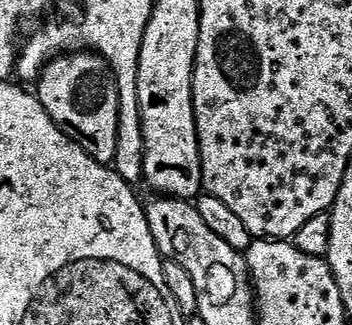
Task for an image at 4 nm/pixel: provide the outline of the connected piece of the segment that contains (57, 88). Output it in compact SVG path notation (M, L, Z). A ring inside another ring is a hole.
M77 50L61 53L46 64L35 83L37 99L47 113L77 142L95 161L106 165L116 164L117 146L121 140L121 94L113 69L103 56L93 50Z

